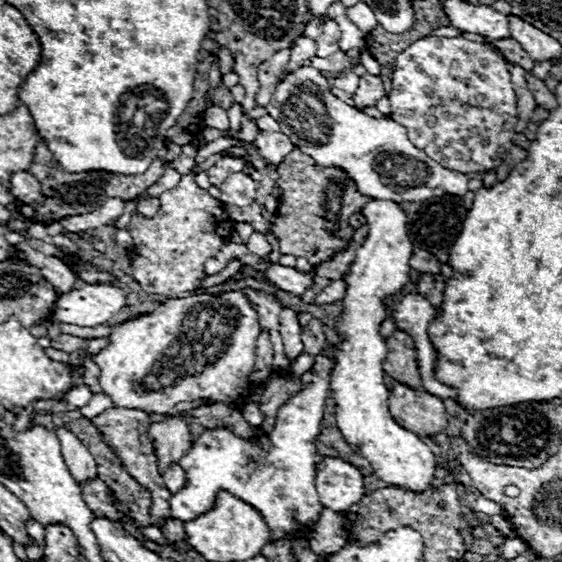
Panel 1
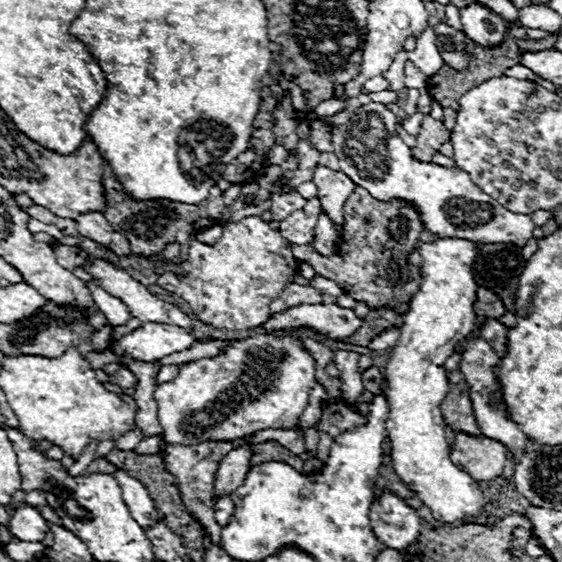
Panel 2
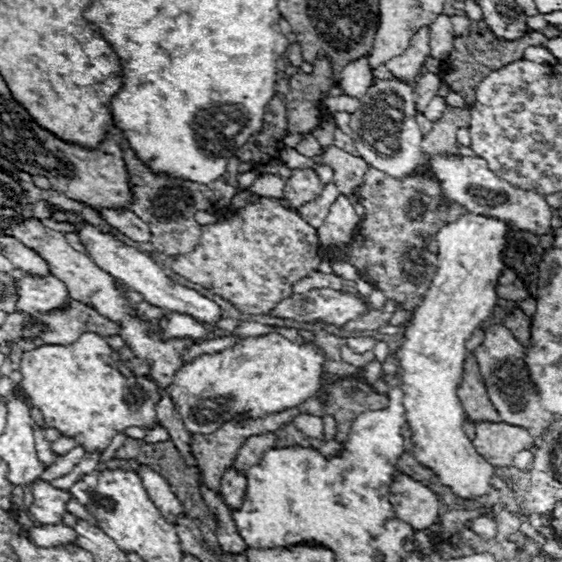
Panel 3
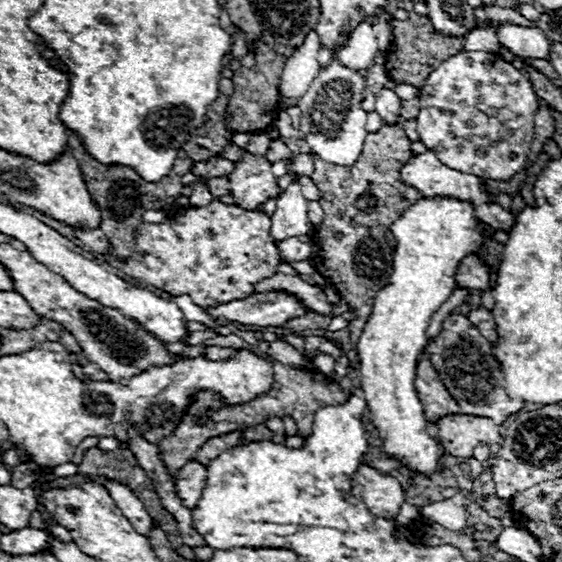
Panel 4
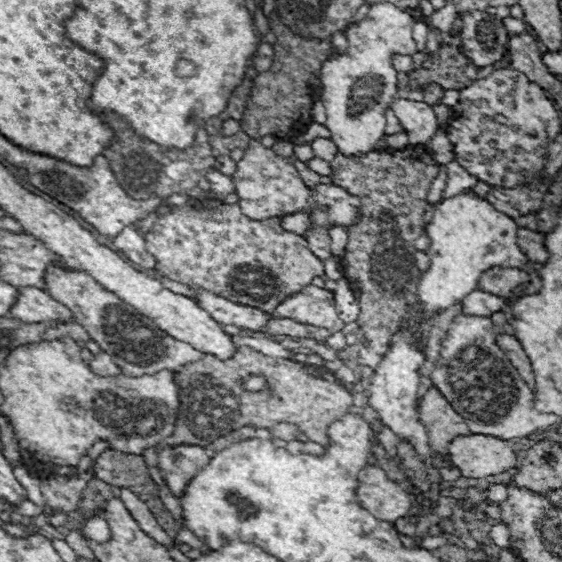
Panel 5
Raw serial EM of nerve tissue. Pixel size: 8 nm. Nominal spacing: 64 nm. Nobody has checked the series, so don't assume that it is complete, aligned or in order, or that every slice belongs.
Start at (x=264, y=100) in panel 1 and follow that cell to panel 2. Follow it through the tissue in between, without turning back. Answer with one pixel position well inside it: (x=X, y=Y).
(x=396, y=14)

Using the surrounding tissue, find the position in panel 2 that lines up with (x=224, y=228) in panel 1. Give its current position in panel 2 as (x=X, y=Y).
(x=283, y=265)

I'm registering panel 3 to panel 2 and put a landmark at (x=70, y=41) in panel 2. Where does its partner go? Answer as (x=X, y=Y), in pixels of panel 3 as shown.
(x=85, y=26)

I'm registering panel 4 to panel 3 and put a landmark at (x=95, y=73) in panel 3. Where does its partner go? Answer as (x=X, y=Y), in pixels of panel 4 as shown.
(x=40, y=80)

